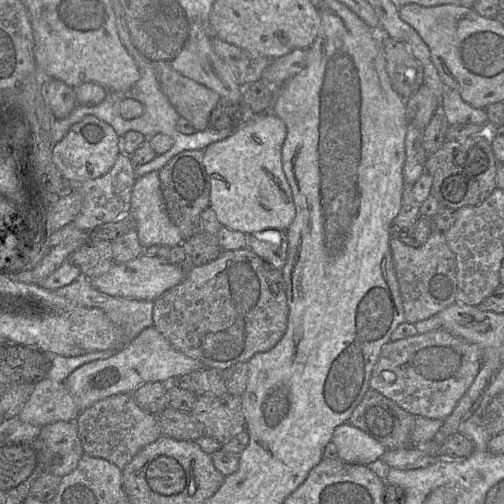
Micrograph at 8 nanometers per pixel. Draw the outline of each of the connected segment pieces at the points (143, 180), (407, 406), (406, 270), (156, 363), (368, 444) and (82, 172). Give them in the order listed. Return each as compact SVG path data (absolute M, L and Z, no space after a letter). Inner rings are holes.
M157 171L136 179L130 200L130 213L143 248L151 245L172 248L184 242L179 228L167 212Z
M442 328L386 343L372 370L370 388L414 416L445 420L473 383L483 352Z
M433 229L427 241L419 247L408 246L397 236L391 236L389 245L401 294L404 315L407 322L414 324L428 319L456 302L458 291L456 259L454 253L447 244L443 232Z
M155 328L142 330L125 347L117 350L107 359L98 359L83 364L74 370L63 382L79 407L79 413L96 402L122 393L132 393L139 386L149 382L170 383L176 377L202 369L204 365L186 356Z
M349 423L334 429L332 440L341 460L350 464L368 465L381 458L386 448L364 431Z
M85 116L71 126L65 136L52 147L52 162L68 182L83 182L106 174L121 152L121 138L106 122Z

